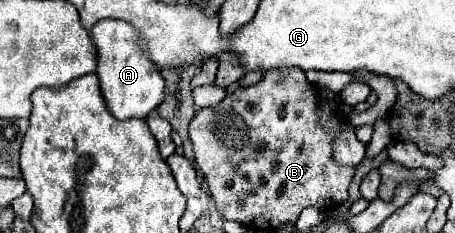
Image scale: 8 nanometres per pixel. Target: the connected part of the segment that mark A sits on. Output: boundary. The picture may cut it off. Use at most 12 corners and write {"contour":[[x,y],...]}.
{"contour":[[97,22],[97,76],[117,120],[147,118],[165,80],[129,22]]}

